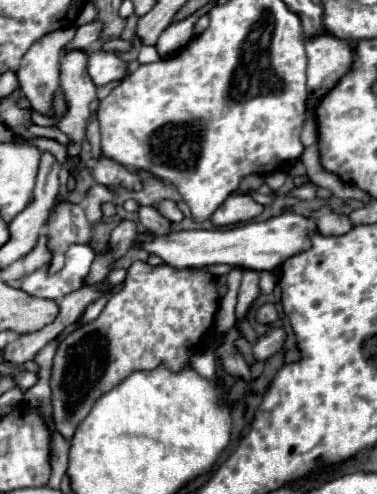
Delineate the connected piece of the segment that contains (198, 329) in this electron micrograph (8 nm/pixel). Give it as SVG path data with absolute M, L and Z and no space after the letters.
M136 261L128 269L126 285L116 291L100 317L76 331L72 331L56 349L54 365L52 365L52 407L54 407L54 423L56 429L70 439L78 427L78 423L90 413L96 399L116 385L120 385L134 371L154 371L158 365L168 367L178 373L190 367L190 359L200 345L202 337L214 325L214 317L218 311L220 295L216 289L216 281L208 273L194 273L190 269L172 269L168 265L152 267L148 263Z

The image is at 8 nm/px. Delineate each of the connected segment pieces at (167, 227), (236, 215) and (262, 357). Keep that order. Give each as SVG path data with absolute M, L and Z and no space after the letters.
M140 207L138 219L152 235L170 235L172 233L172 223L166 217L162 217L154 207Z
M230 195L212 215L212 223L218 227L228 227L236 223L248 223L264 211L264 205L256 203L252 195Z
M270 329L266 335L262 335L254 347L252 347L252 355L256 361L266 361L270 355L274 355L276 351L282 349L286 339L286 333L282 329Z

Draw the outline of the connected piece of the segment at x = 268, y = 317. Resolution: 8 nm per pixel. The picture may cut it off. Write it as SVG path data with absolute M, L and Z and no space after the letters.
M272 303L262 305L262 307L258 309L258 313L256 313L256 321L258 321L258 323L264 323L264 325L268 325L268 323L272 323L272 321L276 321L276 319L278 319L278 313L276 313L276 307L274 307Z

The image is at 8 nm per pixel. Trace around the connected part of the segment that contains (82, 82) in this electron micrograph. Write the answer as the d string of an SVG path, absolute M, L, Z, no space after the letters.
M72 49L68 51L64 57L62 57L62 63L60 63L60 87L66 95L66 105L68 105L68 111L64 115L64 119L56 121L54 119L48 118L36 111L34 111L25 97L21 97L18 105L31 114L31 118L34 123L43 127L60 127L60 131L64 131L68 137L70 137L70 145L68 145L68 155L72 157L72 161L76 163L78 161L78 155L80 155L80 141L86 137L86 119L90 115L88 111L88 105L90 101L96 97L96 91L98 87L92 83L90 75L88 75L88 51L80 51L80 49Z

